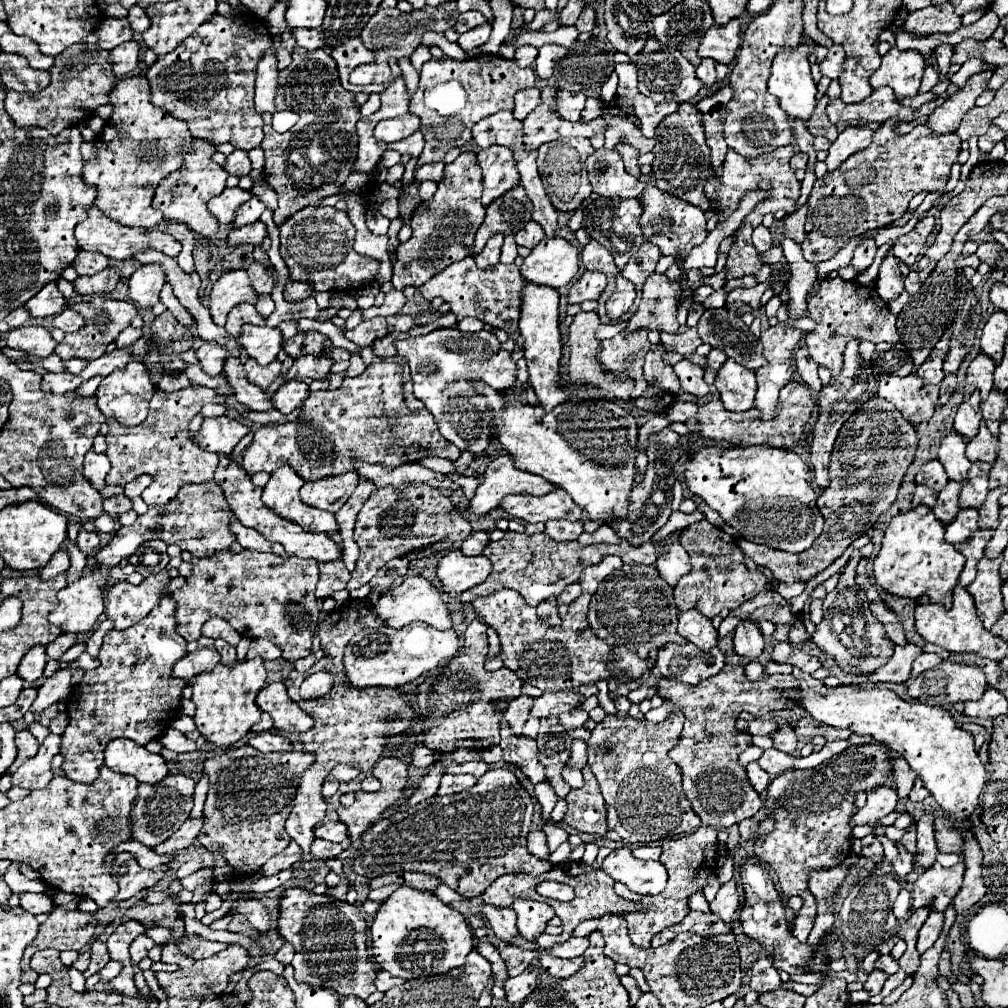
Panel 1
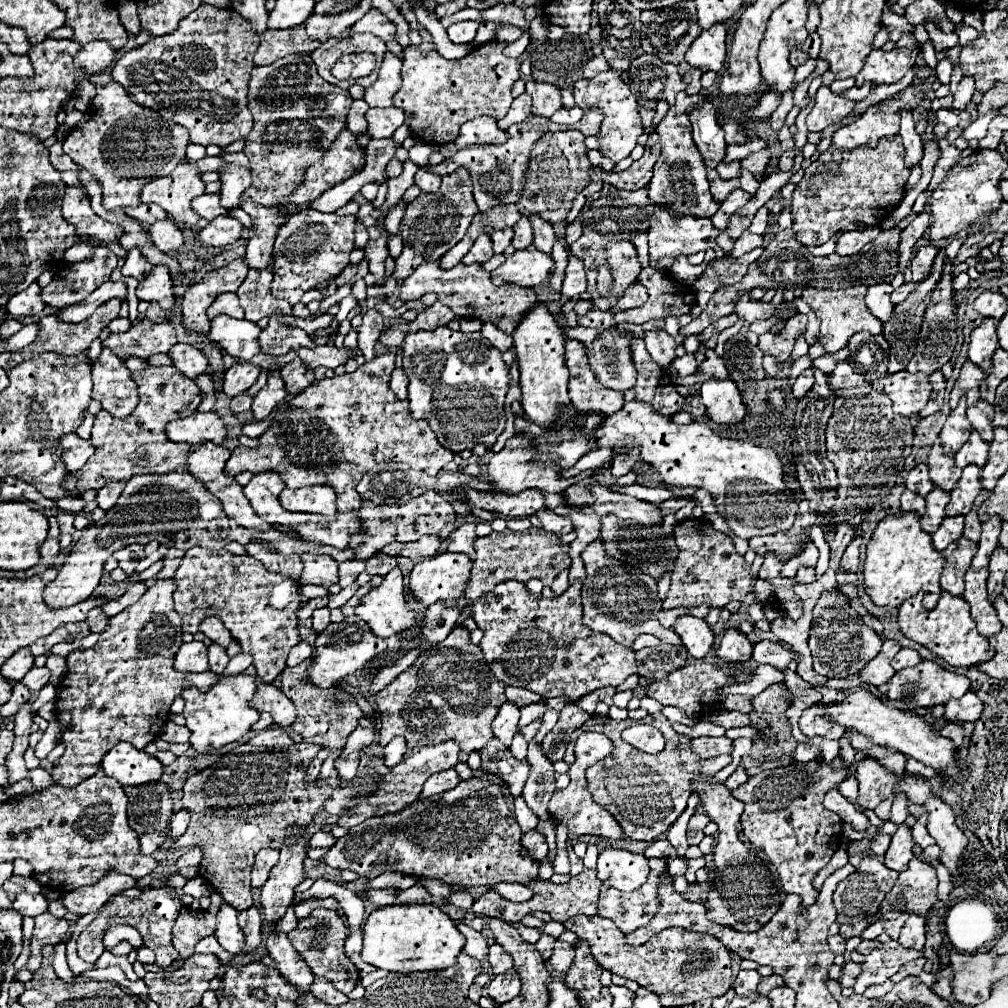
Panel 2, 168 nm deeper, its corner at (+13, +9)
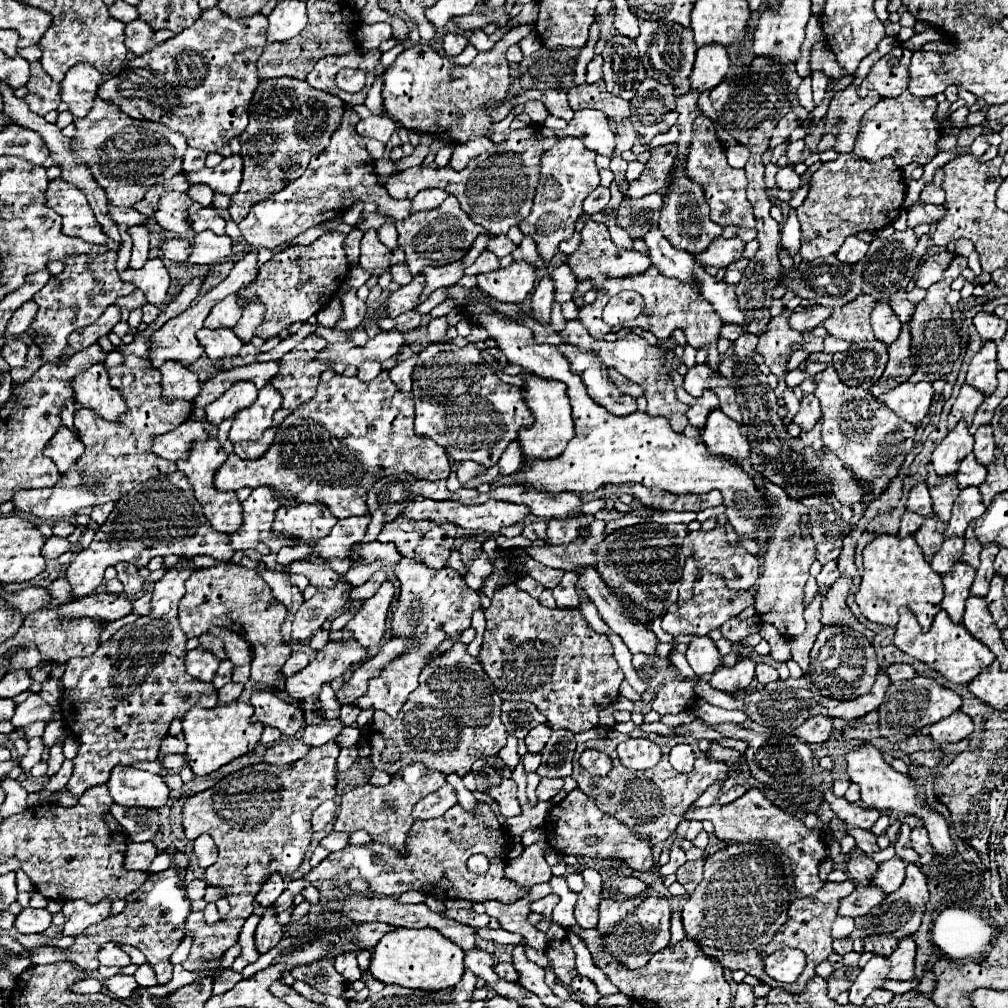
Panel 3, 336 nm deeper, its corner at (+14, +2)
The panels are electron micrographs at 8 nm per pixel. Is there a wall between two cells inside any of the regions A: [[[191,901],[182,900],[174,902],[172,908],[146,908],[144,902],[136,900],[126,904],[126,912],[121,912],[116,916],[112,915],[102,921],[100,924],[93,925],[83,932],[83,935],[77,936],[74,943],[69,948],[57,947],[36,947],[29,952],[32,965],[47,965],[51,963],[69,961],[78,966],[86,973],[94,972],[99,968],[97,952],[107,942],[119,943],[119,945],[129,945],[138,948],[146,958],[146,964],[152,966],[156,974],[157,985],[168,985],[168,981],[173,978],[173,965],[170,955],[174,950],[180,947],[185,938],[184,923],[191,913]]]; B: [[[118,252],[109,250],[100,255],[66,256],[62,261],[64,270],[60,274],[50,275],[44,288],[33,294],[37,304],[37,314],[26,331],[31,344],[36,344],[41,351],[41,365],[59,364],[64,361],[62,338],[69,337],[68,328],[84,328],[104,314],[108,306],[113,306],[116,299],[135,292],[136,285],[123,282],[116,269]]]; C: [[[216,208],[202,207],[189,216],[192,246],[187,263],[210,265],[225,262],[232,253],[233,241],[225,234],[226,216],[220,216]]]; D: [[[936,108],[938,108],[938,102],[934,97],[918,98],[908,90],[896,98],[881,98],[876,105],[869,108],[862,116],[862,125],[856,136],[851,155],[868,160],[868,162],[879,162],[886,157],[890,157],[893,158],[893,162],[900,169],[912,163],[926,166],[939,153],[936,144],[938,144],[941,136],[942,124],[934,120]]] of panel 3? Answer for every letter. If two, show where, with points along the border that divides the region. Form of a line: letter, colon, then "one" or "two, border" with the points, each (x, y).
A: one
B: one
C: two, border (192, 234), (204, 229), (209, 229), (218, 235), (224, 234)
D: one

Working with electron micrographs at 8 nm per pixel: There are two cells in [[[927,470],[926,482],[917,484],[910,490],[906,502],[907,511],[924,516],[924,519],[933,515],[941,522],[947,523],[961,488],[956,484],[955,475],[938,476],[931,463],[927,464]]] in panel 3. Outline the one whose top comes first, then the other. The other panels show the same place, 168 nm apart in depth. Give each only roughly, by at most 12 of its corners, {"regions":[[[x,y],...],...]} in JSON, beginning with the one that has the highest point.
{"regions":[[[927,464],[933,517],[949,522],[961,488],[955,475],[938,476]],[[925,482],[914,486],[907,511],[933,515],[931,494]]]}

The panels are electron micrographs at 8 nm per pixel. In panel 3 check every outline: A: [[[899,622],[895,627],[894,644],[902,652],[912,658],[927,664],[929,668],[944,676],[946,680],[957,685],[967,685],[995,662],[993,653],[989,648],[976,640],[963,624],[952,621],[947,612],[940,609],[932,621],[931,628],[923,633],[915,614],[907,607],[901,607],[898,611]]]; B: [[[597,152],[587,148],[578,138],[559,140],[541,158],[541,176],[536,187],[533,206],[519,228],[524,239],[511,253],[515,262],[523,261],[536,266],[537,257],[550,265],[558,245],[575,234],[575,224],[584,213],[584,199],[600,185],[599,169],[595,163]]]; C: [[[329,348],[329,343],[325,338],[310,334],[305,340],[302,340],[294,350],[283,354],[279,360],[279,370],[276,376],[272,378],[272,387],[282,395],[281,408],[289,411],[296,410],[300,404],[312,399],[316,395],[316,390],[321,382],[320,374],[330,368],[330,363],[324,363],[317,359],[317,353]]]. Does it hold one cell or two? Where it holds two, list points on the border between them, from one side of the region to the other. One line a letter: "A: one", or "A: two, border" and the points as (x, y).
A: one
B: two, border (524, 235), (529, 235), (532, 238), (539, 256)
C: one

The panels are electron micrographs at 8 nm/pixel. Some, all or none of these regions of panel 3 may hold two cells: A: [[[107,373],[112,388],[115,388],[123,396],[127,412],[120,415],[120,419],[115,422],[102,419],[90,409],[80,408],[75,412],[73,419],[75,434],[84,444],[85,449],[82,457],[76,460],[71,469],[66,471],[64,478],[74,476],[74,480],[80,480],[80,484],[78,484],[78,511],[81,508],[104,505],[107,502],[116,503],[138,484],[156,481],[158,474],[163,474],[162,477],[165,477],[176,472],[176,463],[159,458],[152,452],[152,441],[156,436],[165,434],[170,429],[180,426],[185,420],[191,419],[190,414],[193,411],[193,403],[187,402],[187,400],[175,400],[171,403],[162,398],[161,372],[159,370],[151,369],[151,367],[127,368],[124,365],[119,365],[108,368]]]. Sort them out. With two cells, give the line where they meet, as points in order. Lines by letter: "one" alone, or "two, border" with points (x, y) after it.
A: one

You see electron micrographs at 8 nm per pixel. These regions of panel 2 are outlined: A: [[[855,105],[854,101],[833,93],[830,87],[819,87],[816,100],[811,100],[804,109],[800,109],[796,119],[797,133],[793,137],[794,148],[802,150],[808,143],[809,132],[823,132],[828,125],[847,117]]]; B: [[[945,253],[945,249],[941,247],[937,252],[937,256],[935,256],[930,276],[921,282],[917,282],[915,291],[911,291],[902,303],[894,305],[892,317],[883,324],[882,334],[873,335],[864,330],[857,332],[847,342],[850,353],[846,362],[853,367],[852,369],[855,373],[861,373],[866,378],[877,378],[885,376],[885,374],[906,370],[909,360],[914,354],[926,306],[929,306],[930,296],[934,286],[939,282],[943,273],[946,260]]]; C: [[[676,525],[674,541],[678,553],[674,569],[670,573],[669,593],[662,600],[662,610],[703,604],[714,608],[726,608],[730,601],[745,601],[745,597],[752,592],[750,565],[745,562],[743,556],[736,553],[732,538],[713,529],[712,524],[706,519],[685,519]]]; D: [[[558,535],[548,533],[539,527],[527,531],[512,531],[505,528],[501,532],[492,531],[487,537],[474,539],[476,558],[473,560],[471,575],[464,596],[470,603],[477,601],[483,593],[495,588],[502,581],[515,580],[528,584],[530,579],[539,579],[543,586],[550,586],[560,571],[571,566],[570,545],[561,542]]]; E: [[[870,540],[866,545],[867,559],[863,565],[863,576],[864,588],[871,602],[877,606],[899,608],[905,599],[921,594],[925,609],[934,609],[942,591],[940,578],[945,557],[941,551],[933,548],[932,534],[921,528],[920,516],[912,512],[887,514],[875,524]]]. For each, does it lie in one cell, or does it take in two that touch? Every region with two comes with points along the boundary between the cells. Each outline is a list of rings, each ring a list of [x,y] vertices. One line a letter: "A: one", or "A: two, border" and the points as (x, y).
A: two, border (814, 100), (805, 118), (805, 125), (809, 131)
B: two, border (881, 334), (887, 342), (889, 351), (888, 373)
C: one
D: one
E: one

